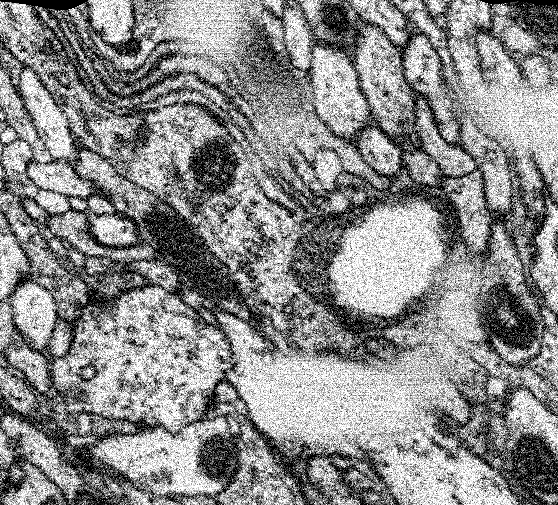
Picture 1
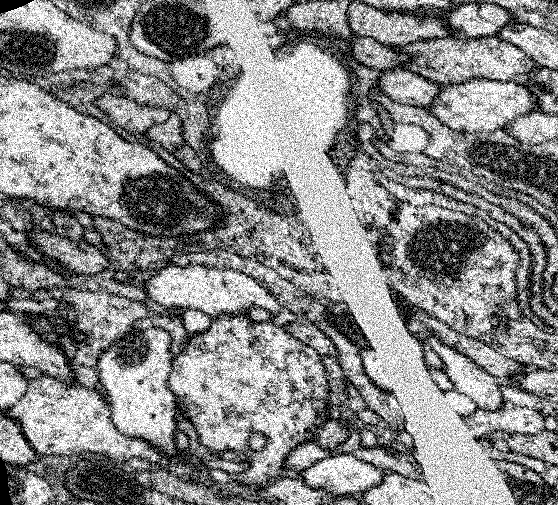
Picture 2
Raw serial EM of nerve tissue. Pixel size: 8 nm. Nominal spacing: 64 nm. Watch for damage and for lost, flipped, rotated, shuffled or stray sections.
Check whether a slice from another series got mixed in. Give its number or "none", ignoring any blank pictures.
none

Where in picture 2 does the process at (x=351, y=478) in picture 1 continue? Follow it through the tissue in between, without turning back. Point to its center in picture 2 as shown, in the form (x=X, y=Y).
(x=64, y=225)

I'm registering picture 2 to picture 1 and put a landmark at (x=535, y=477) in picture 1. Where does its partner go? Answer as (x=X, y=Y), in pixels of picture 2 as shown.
(x=16, y=51)

